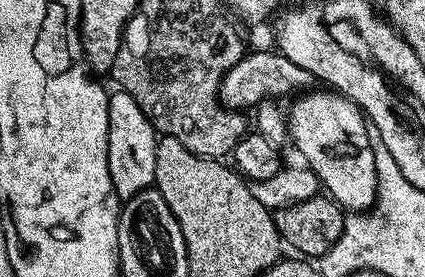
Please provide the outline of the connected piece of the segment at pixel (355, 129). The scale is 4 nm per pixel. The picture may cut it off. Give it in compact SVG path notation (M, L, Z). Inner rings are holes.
M314 89L293 101L295 103L288 111L288 135L292 145L294 141L299 153L306 158L307 168L317 175L327 194L348 211L350 211L350 201L346 201L346 185L338 185L338 189L334 189L334 181L362 181L362 177L366 177L366 203L372 207L377 200L378 176L376 175L374 141L363 110L349 97L330 89Z

